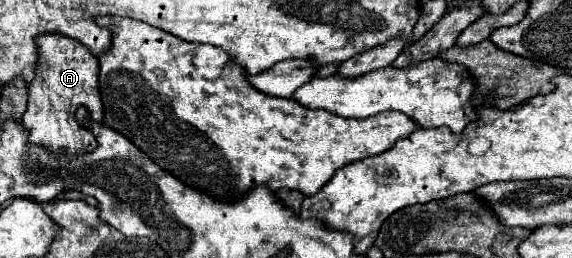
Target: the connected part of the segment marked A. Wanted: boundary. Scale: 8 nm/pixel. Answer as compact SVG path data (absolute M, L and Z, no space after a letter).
M44 33L36 37L38 61L34 79L28 83L28 107L22 123L30 129L30 143L42 145L50 151L66 149L68 155L94 149L98 143L90 131L80 129L74 113L78 107L86 107L94 121L102 121L102 99L98 91L98 57L90 53L86 45L76 39Z

